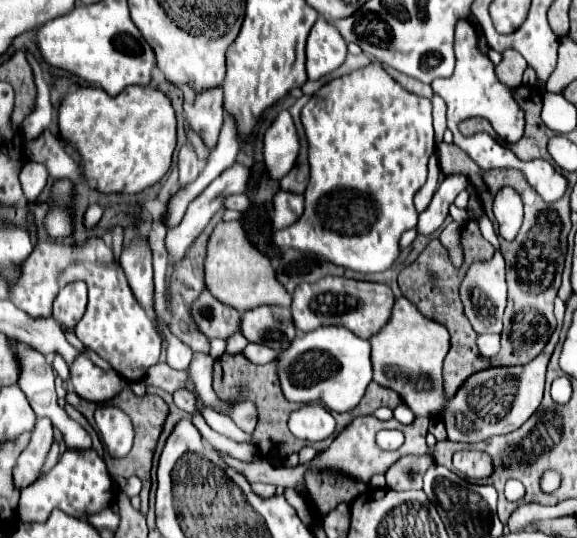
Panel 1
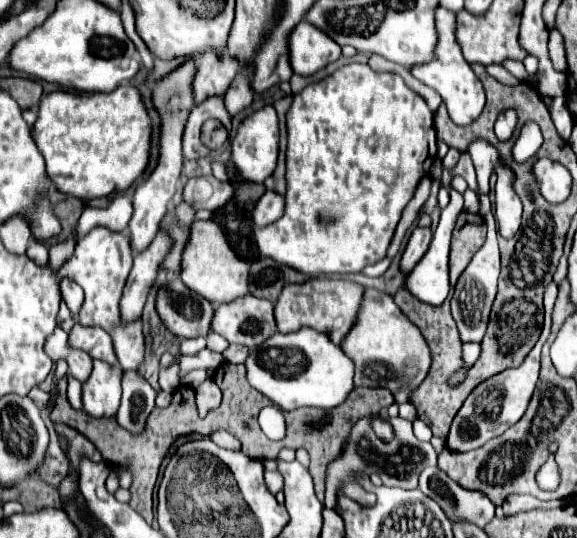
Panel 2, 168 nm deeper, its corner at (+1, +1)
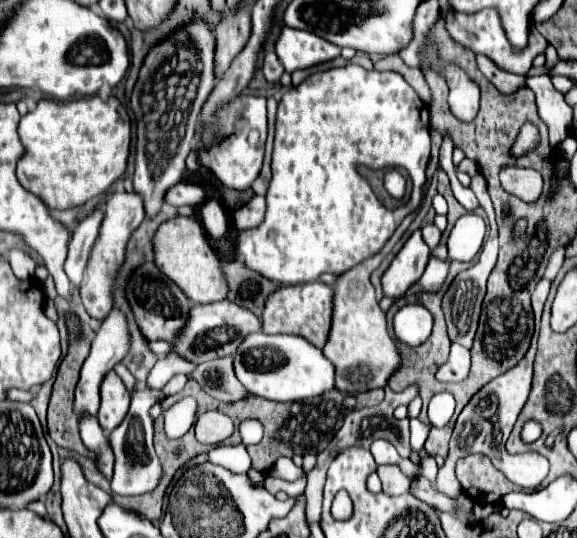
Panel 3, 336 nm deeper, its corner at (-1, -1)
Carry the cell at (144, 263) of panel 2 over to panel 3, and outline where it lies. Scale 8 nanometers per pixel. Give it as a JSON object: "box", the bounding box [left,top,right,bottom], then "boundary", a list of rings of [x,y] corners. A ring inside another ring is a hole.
{"box":[74,308,130,416],"boundary":[[[114,308],[106,320],[102,322],[100,330],[96,332],[94,340],[92,340],[92,346],[90,346],[90,356],[86,358],[84,366],[82,366],[82,372],[80,372],[80,380],[78,380],[78,386],[76,386],[76,400],[74,400],[74,408],[76,408],[76,414],[80,416],[82,412],[88,412],[92,416],[96,416],[96,410],[98,410],[98,402],[100,402],[100,382],[104,378],[106,372],[110,372],[114,368],[114,364],[122,362],[124,356],[128,354],[130,350],[130,328],[128,328],[128,318],[122,310]]]}

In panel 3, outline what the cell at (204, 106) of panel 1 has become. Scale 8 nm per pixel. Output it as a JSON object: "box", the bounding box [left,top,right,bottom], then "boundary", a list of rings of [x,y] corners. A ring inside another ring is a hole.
{"box":[214,8,252,78],"boundary":[[[248,8],[238,10],[238,14],[230,14],[222,18],[216,26],[216,52],[214,52],[214,74],[222,78],[228,70],[230,62],[244,50],[252,30],[252,20]]]}

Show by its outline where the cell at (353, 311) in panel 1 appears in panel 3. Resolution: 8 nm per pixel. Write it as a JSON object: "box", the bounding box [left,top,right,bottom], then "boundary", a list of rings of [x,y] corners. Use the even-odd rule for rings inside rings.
{"box":[262,282,334,348],"boundary":[[[308,282],[296,286],[278,288],[270,294],[264,316],[262,316],[262,332],[266,334],[302,334],[310,338],[314,346],[322,348],[328,342],[328,334],[332,328],[332,312],[334,312],[334,288],[324,282]]]}

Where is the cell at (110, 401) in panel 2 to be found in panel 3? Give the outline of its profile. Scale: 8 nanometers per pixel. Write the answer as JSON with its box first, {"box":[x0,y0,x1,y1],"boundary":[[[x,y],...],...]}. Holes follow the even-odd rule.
{"box":[98,370,130,436],"boundary":[[[110,370],[102,384],[100,384],[100,408],[98,408],[98,422],[108,436],[126,416],[126,410],[130,406],[130,392],[126,390],[124,382],[118,378],[114,370]]]}

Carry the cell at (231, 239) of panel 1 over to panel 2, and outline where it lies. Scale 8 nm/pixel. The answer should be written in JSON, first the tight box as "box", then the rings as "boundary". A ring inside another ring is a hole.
{"box":[180,220,248,304],"boundary":[[[194,220],[190,228],[188,244],[180,262],[182,282],[196,294],[204,296],[210,304],[226,304],[248,294],[248,262],[240,260],[230,248],[224,232],[214,220]]]}

